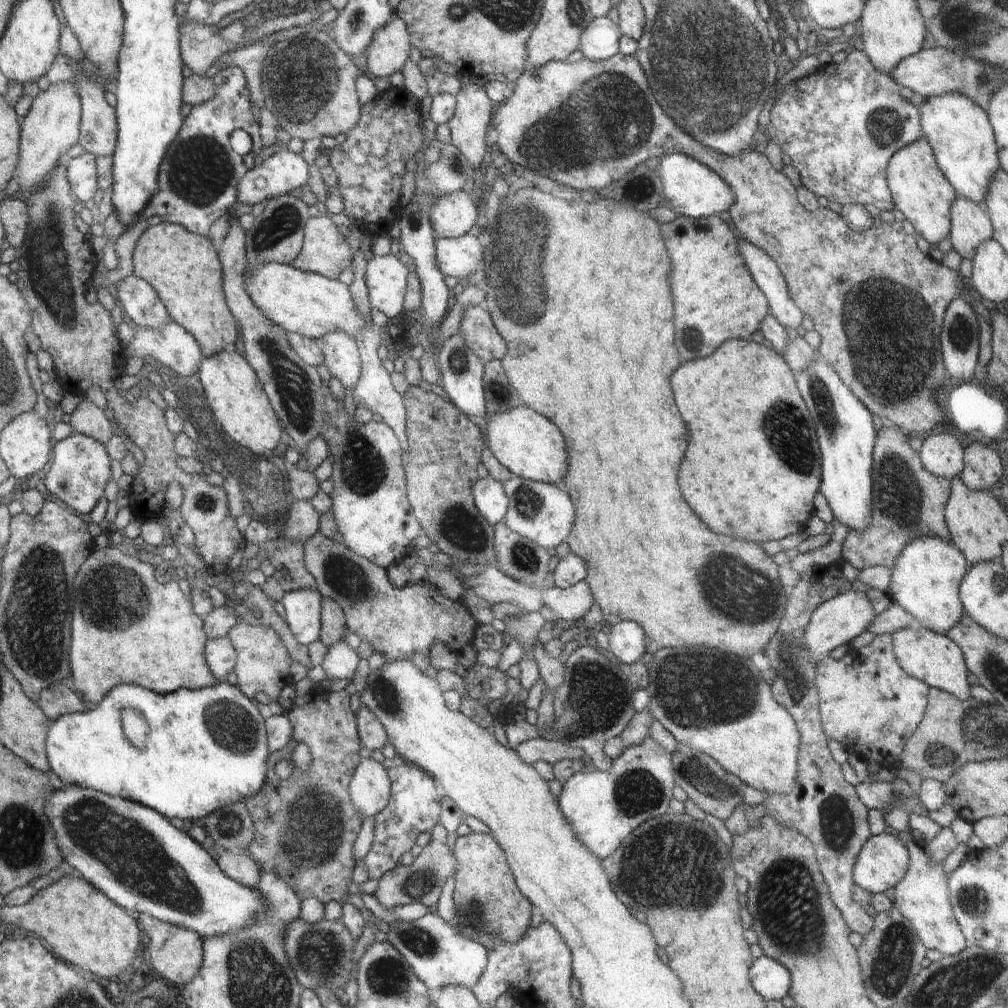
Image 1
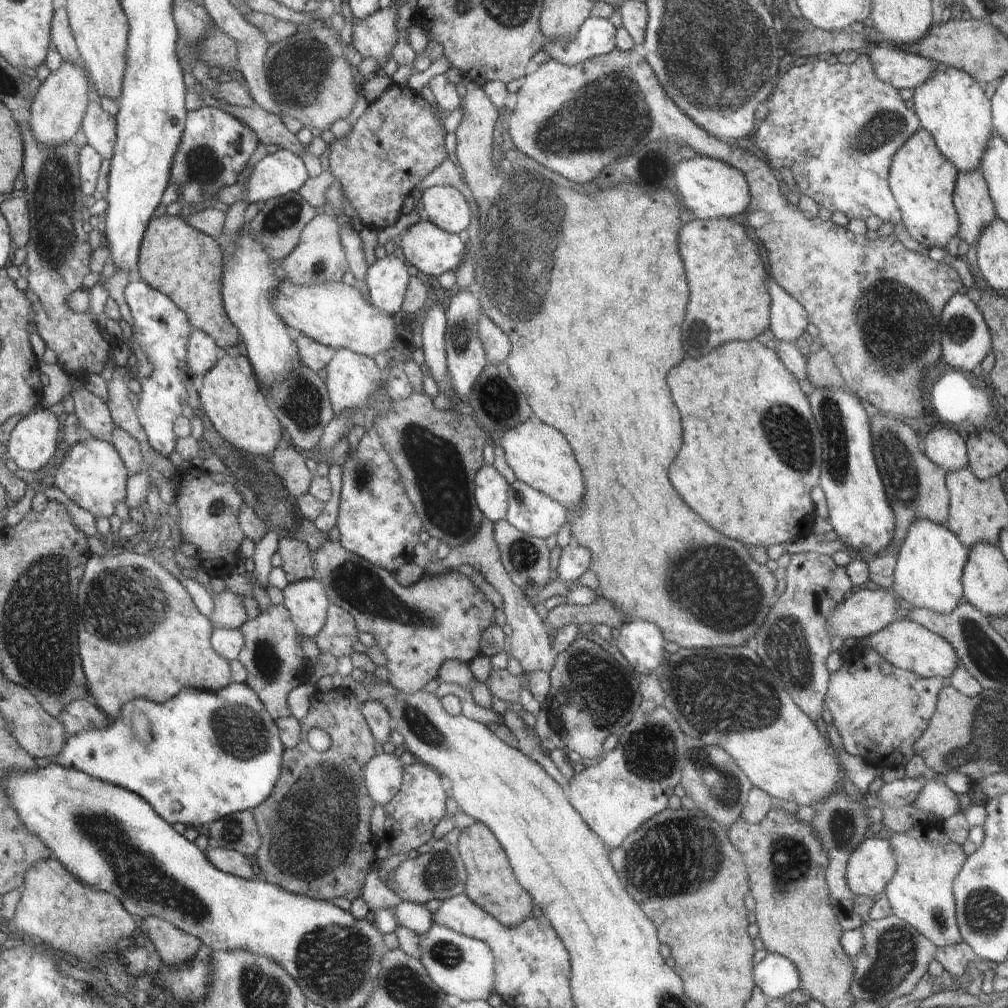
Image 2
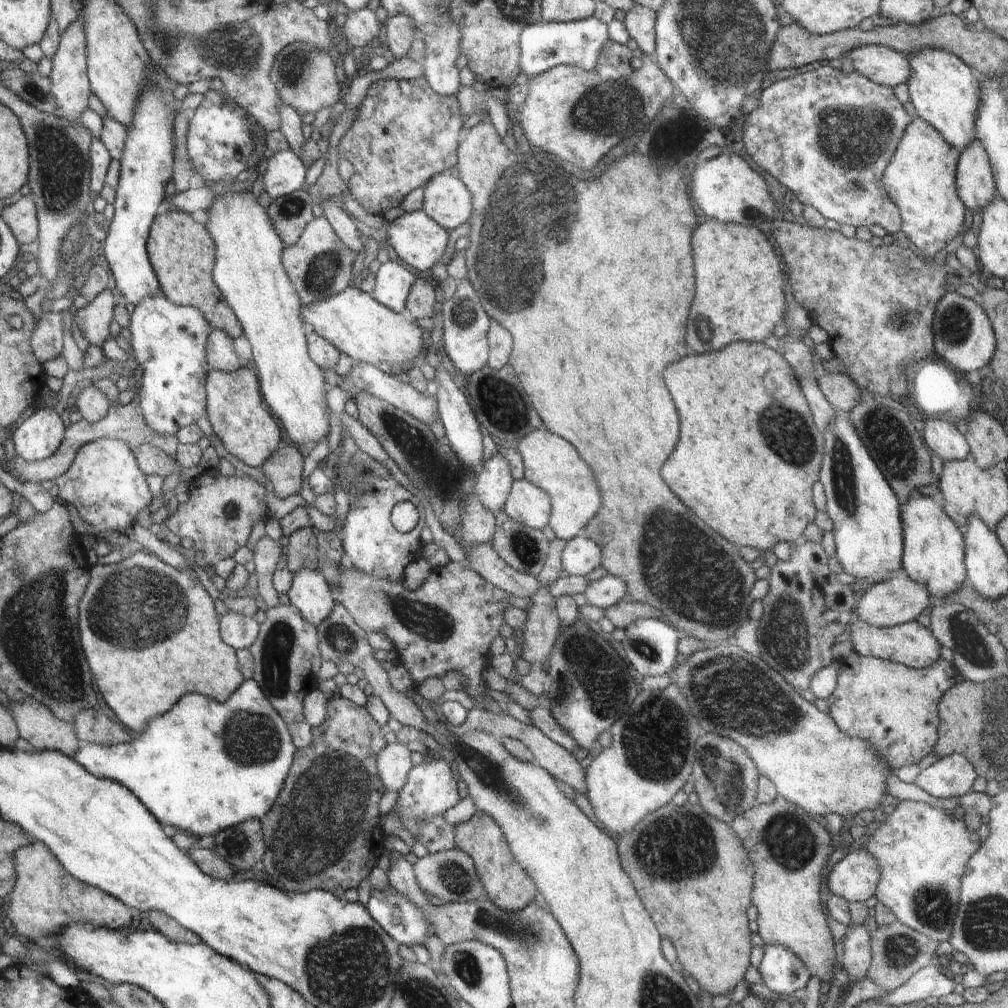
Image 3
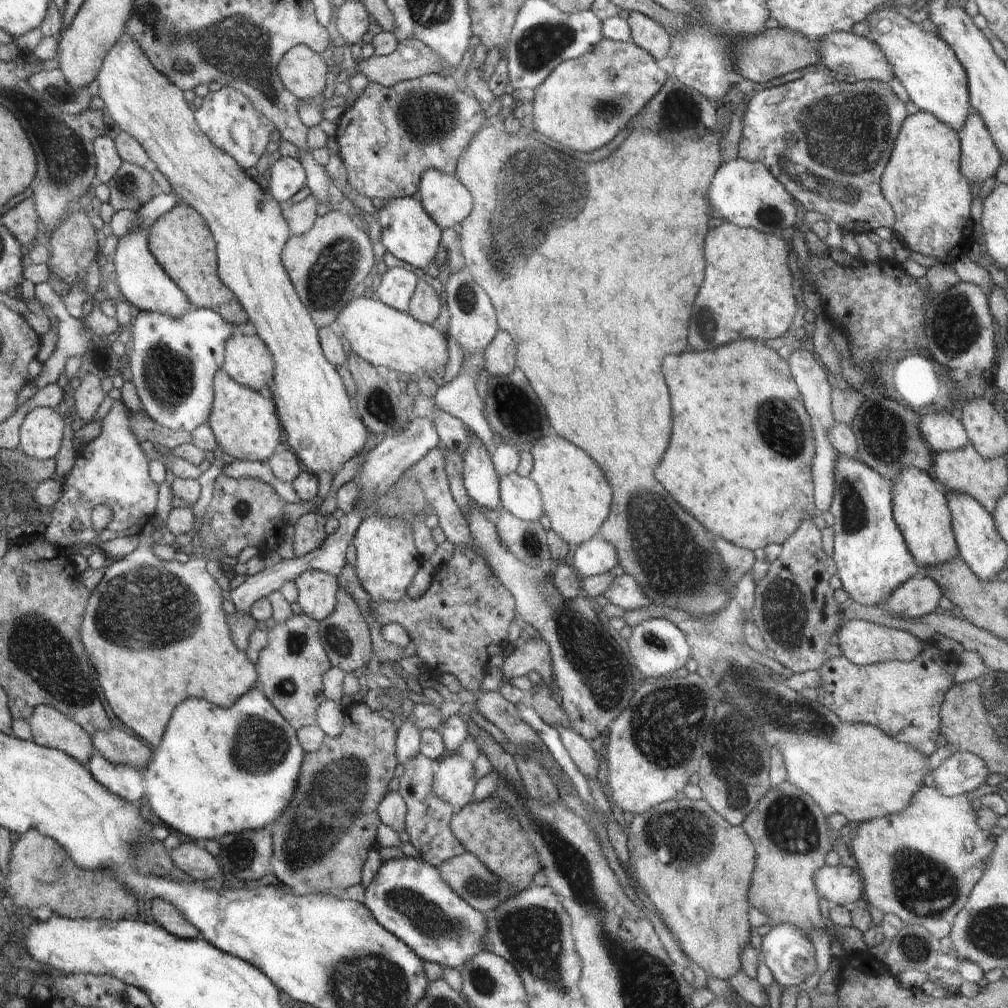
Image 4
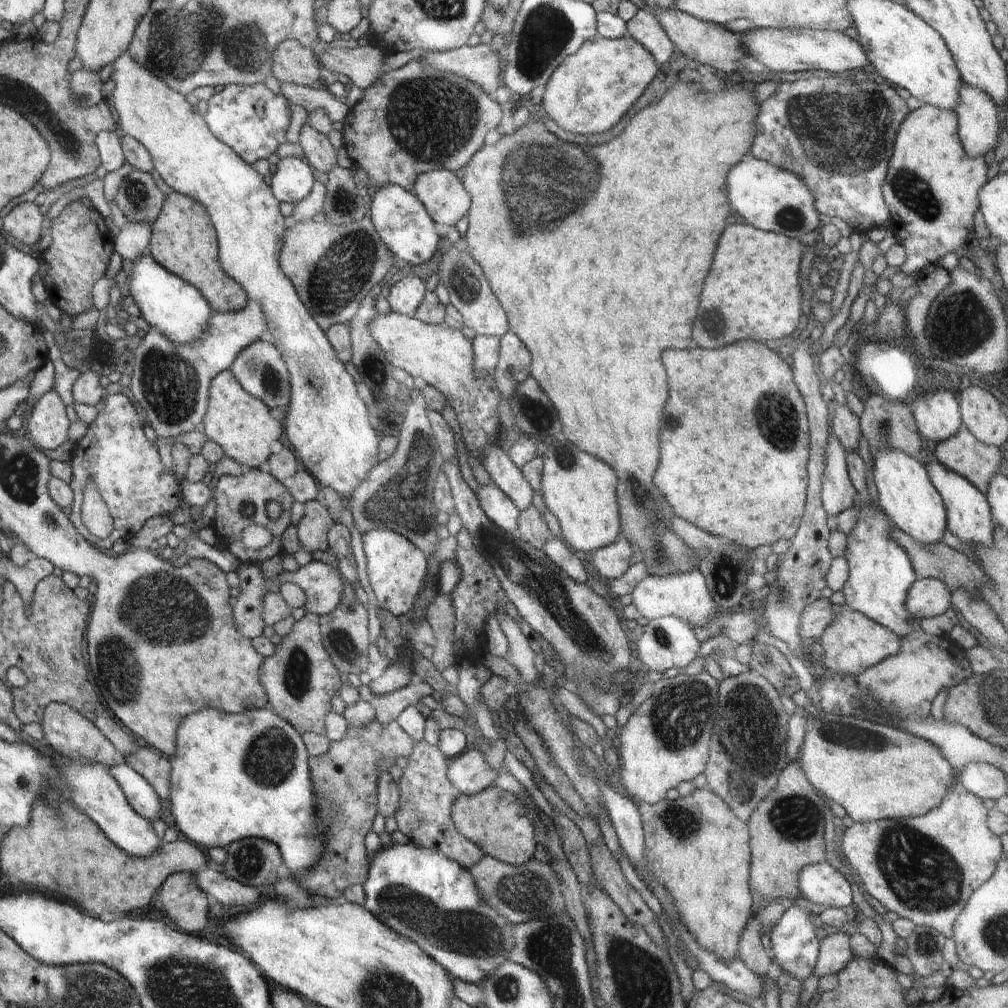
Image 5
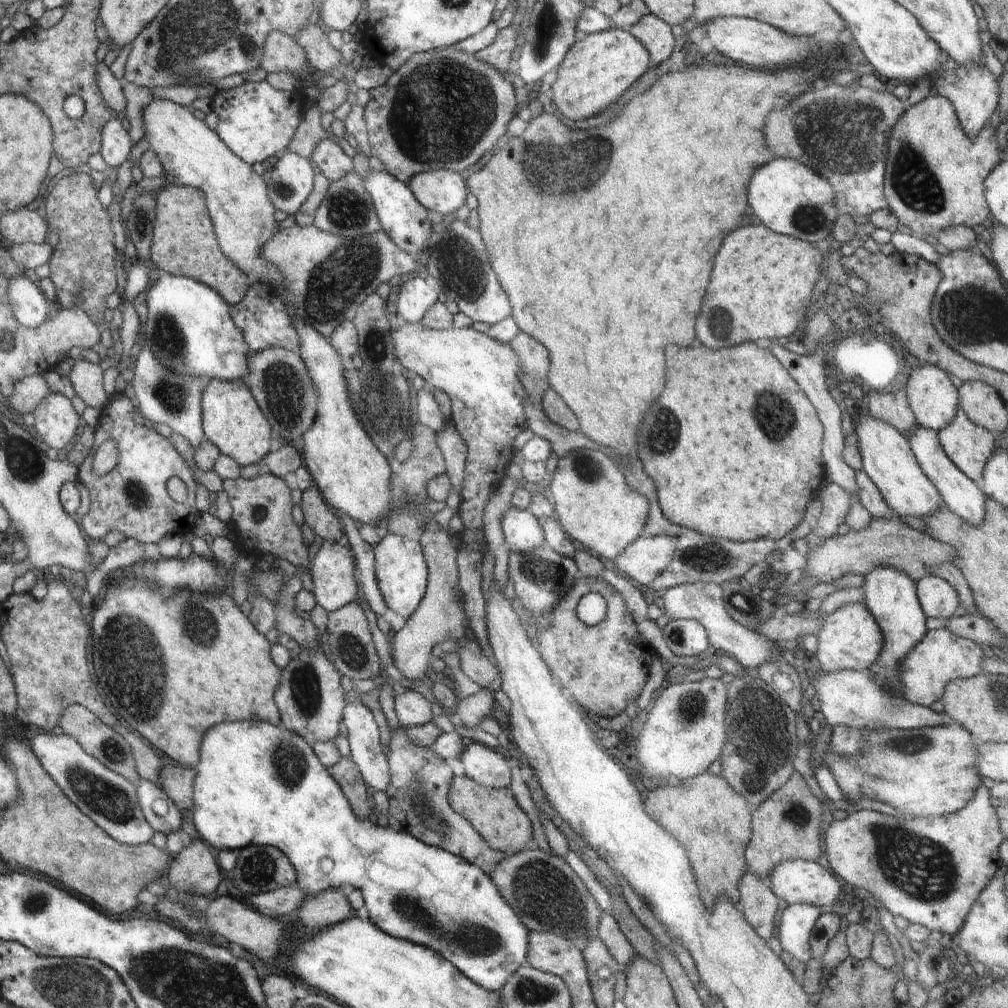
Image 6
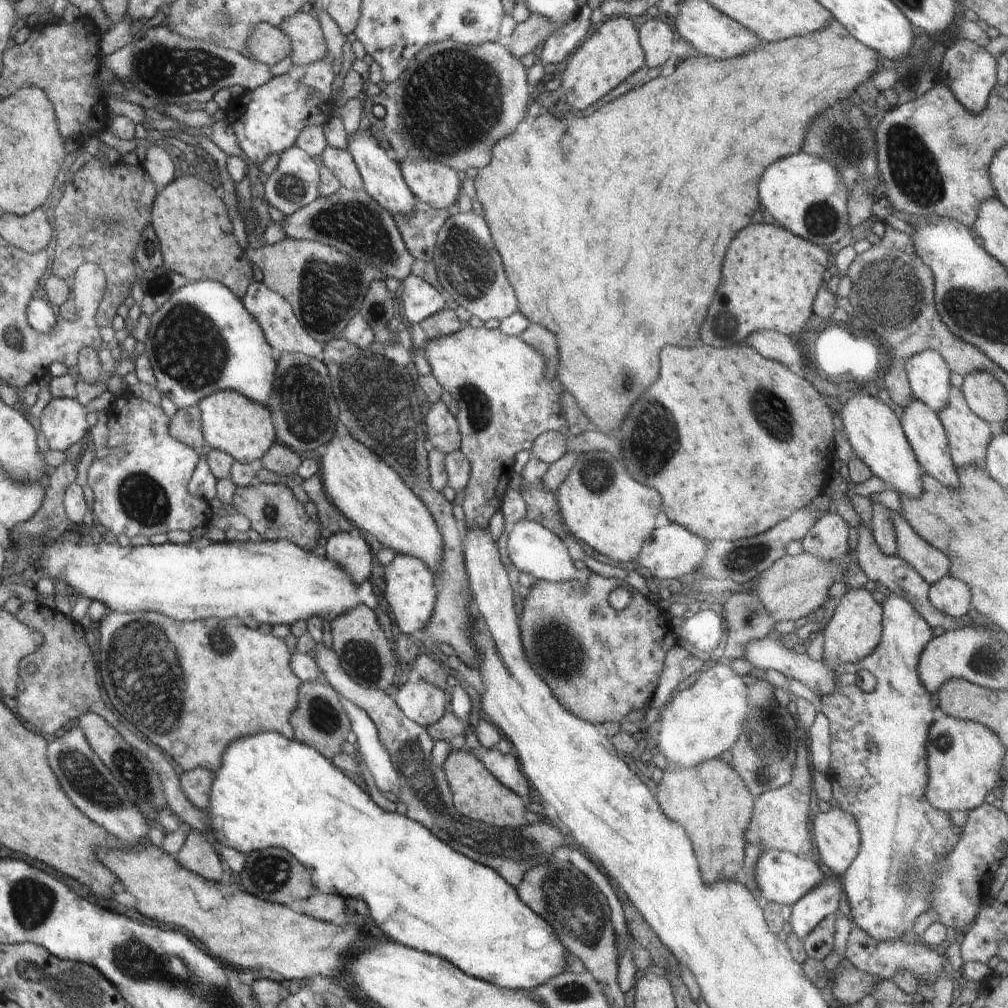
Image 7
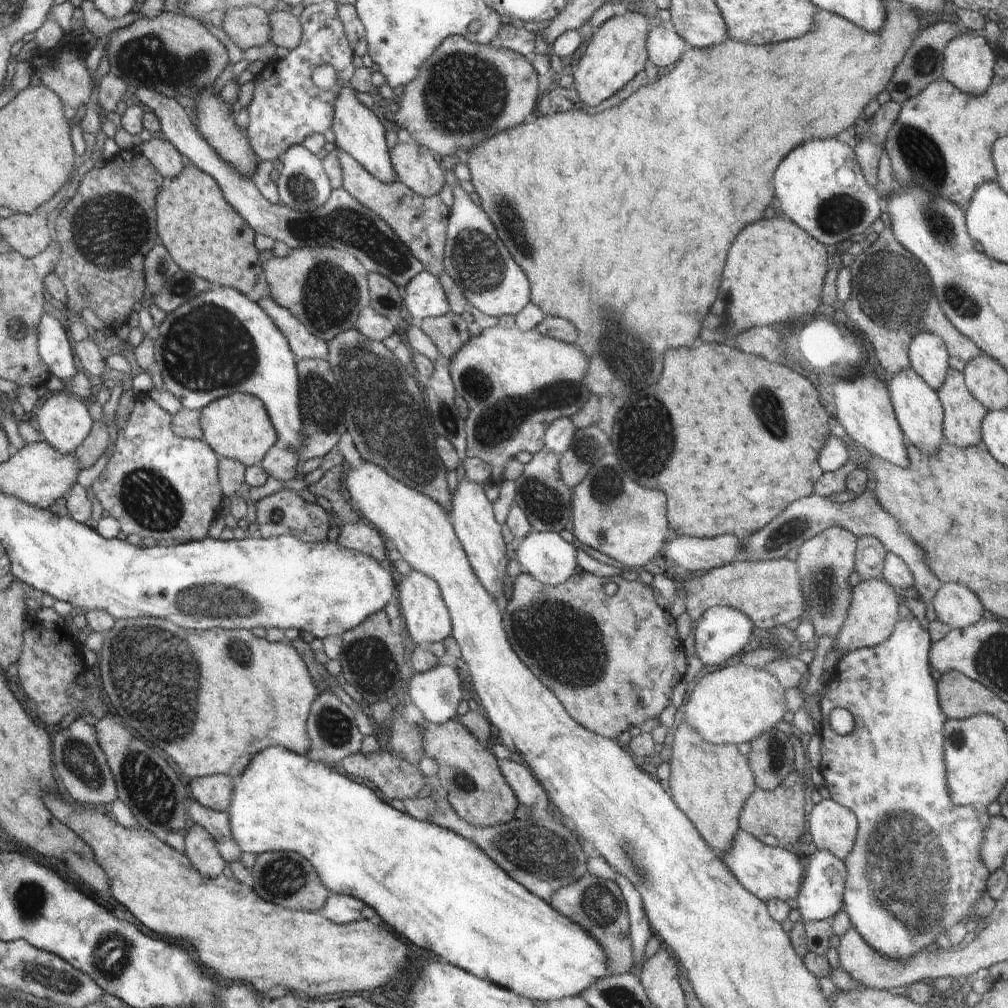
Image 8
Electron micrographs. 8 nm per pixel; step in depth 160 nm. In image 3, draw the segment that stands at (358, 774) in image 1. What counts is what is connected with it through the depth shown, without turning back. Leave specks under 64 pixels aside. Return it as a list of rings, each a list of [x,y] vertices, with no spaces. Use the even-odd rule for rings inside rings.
[[[394,741],[380,750],[376,757],[376,766],[379,769],[379,777],[383,779],[384,786],[388,790],[398,792],[407,781],[407,774],[413,767],[412,752],[408,745]]]

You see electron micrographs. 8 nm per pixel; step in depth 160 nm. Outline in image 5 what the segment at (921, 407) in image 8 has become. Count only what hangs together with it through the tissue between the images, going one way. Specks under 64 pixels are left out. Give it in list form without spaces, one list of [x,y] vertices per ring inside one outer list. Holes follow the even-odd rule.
[[[934,453],[930,454],[924,466],[930,482],[943,498],[949,530],[962,543],[971,546],[973,550],[975,550],[976,545],[982,545],[986,548],[991,547],[995,535],[995,524],[993,523],[991,508],[985,494],[980,492],[969,480],[942,465]]]

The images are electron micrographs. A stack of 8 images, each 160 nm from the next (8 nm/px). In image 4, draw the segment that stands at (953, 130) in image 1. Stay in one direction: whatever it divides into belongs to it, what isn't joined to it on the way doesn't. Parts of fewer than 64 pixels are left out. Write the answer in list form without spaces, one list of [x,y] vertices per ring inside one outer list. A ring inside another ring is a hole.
[[[891,4],[874,10],[867,20],[870,23],[868,26],[870,26],[872,38],[876,38],[874,43],[882,50],[882,54],[886,56],[888,64],[892,66],[894,77],[906,89],[910,101],[920,111],[928,111],[929,114],[934,114],[940,122],[944,122],[946,126],[950,126],[950,128],[959,133],[962,130],[962,126],[964,126],[964,122],[966,122],[966,118],[970,116],[972,108],[969,100],[968,76],[964,66],[960,64],[960,60],[956,57],[954,50],[942,38],[939,38],[937,34],[926,32],[922,26],[915,24],[912,19],[909,19],[909,13]]]

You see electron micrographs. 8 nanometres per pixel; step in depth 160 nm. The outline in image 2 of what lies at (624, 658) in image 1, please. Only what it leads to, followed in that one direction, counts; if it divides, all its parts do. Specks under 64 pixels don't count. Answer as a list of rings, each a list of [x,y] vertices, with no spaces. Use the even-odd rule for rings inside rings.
[[[624,622],[614,643],[638,677],[658,672],[658,666],[666,660],[664,634],[652,622]]]

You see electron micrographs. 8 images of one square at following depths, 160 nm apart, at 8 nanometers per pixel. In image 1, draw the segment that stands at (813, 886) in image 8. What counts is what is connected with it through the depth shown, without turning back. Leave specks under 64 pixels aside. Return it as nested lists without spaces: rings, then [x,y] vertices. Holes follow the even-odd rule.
[[[762,955],[750,965],[749,979],[765,1001],[781,1000],[789,994],[791,987],[788,969],[766,955]]]

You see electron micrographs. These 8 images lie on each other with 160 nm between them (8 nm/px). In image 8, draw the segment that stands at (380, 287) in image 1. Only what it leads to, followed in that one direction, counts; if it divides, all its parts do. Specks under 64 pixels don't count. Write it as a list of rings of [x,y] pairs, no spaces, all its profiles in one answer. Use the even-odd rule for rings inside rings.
[[[422,271],[411,278],[405,289],[406,297],[403,302],[408,318],[436,318],[451,310],[448,308],[449,299],[440,279],[428,271]]]

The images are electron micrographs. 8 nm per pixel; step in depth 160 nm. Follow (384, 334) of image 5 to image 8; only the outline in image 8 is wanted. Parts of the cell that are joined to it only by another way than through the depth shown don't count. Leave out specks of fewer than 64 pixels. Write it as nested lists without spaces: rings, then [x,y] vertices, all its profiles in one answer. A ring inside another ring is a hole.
[[[500,326],[490,327],[484,329],[481,334],[476,337],[470,337],[470,340],[465,346],[457,352],[454,359],[451,361],[451,377],[458,395],[460,395],[467,402],[469,413],[465,420],[465,431],[467,436],[466,457],[483,460],[485,463],[493,466],[493,476],[490,478],[493,481],[500,481],[504,478],[503,468],[506,461],[510,461],[515,458],[518,452],[530,452],[530,454],[537,453],[544,450],[545,446],[545,430],[554,422],[557,418],[573,417],[581,408],[582,405],[590,398],[592,394],[588,385],[585,384],[585,376],[588,372],[588,362],[586,362],[586,354],[580,352],[578,346],[574,344],[566,344],[566,342],[560,342],[560,340],[554,340],[547,334],[542,334],[536,329],[530,329],[527,331],[521,331],[518,328],[509,329]]]

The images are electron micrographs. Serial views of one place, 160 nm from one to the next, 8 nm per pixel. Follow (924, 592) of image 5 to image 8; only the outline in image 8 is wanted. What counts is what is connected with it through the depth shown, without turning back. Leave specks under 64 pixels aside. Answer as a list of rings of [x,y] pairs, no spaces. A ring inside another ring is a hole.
[[[946,583],[935,594],[933,605],[937,618],[951,629],[963,629],[982,620],[985,608],[979,598],[967,587]]]

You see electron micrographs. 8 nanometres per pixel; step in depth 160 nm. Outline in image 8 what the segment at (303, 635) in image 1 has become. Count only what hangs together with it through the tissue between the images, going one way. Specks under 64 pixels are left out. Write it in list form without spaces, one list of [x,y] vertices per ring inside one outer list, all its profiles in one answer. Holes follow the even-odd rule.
[[[362,518],[359,522],[344,523],[337,543],[345,549],[357,550],[372,555],[377,561],[386,561],[386,548],[377,528]]]

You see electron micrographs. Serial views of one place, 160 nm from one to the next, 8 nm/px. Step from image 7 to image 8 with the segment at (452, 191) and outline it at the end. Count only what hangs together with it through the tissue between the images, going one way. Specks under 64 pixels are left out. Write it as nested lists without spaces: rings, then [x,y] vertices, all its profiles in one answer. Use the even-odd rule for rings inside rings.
[[[402,137],[389,155],[396,178],[410,190],[424,197],[434,197],[444,184],[444,170],[428,148]]]

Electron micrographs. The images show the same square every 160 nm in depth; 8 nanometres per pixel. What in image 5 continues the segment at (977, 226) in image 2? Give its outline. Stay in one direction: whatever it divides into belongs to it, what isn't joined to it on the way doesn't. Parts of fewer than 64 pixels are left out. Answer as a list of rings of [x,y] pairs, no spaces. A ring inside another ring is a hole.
[[[960,81],[955,113],[958,136],[968,156],[984,156],[988,150],[995,148],[997,134],[1001,132],[996,106],[989,94]]]

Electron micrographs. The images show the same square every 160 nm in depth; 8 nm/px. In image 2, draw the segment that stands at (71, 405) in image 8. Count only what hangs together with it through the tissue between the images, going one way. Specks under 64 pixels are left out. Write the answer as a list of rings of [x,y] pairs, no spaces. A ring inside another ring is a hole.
[[[50,408],[32,412],[22,417],[10,433],[7,458],[12,458],[18,468],[38,472],[38,468],[42,468],[48,460],[53,460],[52,456],[56,454],[58,432],[61,432],[60,425],[58,418],[50,412]]]

